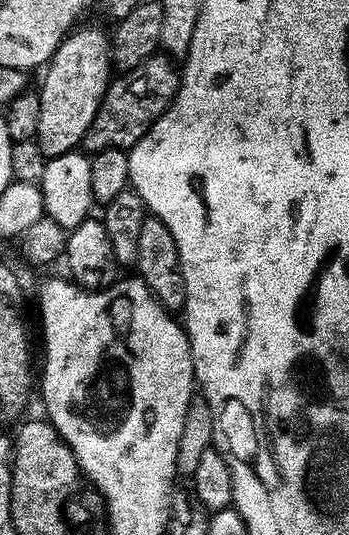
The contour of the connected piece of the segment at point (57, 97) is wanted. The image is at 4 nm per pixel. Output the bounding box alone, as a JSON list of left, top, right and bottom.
[35,25,113,158]

